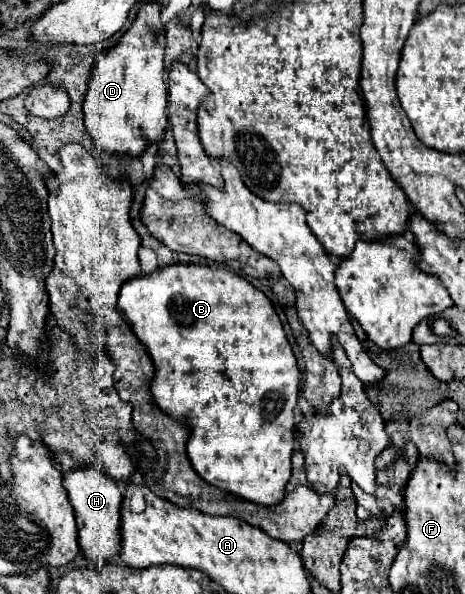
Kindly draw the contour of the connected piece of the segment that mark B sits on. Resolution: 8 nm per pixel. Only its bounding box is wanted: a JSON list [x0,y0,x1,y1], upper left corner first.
[116,264,302,506]

